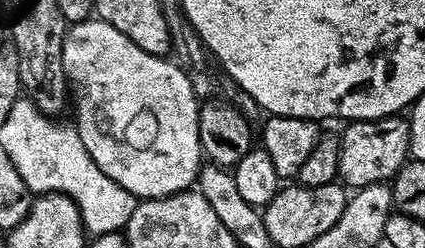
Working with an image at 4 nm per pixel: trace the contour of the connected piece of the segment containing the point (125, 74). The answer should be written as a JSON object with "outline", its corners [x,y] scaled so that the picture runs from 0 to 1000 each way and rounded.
{"outline":[[[231,73],[195,81],[191,93],[169,97],[160,109],[153,169],[146,177],[146,258],[162,327],[167,367],[167,411],[174,435],[176,472],[172,492],[184,524],[186,552],[209,605],[238,694],[266,734],[275,734],[294,766],[318,782],[320,802],[365,802],[369,794],[405,790],[407,778],[442,770],[464,730],[468,690],[478,665],[475,597],[471,589],[468,440],[471,415],[454,371],[445,315],[419,254],[398,250],[391,230],[351,218],[334,202],[311,157],[296,153],[261,93]]]}

